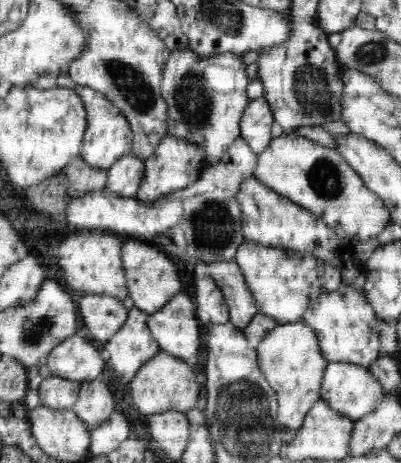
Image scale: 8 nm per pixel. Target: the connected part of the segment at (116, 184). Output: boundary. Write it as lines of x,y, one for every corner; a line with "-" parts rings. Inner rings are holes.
131,152
116,160
107,170
108,181
105,188
119,197
131,198
139,190
144,170
144,161

